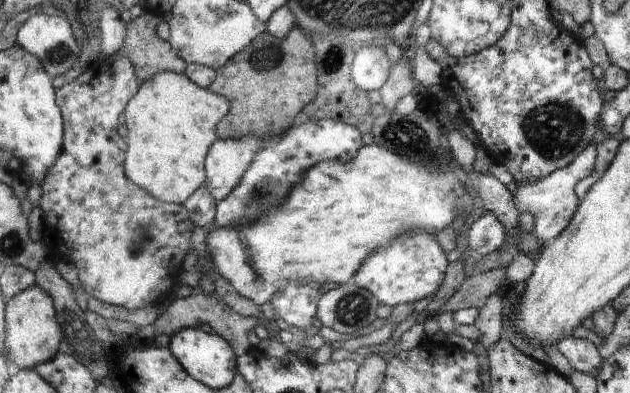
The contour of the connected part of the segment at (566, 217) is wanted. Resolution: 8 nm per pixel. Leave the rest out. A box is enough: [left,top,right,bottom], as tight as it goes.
[512,144,597,243]

